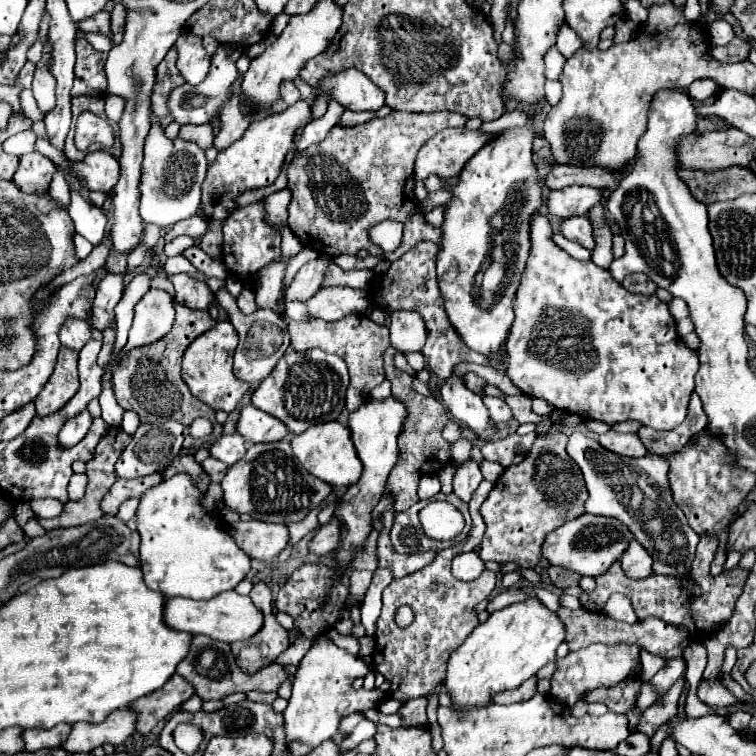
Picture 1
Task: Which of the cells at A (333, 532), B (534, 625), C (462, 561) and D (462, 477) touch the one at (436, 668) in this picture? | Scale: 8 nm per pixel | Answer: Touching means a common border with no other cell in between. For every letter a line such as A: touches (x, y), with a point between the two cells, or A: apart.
A: apart
B: touches (452, 652)
C: touches (453, 573)
D: touches (474, 492)

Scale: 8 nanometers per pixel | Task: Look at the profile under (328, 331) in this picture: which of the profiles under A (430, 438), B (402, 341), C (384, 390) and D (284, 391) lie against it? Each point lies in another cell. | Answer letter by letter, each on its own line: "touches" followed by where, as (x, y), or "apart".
A: touches (382, 361)
B: touches (388, 336)
C: touches (374, 387)
D: touches (337, 356)

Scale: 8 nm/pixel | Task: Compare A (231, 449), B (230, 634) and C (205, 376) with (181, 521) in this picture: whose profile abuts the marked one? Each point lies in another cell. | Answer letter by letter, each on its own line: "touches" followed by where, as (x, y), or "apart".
A: apart
B: touches (199, 599)
C: apart

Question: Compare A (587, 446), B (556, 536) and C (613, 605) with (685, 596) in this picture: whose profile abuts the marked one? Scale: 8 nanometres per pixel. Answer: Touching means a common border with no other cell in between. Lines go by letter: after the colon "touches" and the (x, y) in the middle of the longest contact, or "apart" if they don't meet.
A: touches (694, 555)
B: touches (607, 569)
C: touches (629, 600)

